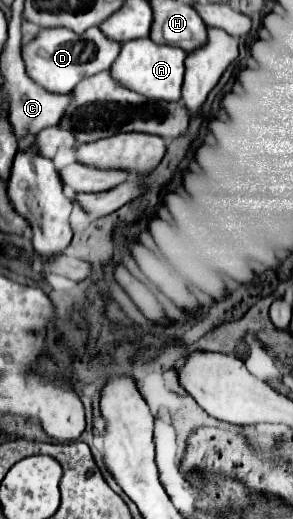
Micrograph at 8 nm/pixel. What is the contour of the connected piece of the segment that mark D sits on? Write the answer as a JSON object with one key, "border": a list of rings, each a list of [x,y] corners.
{"border":[[[90,27],[84,35],[76,35],[68,29],[48,29],[40,31],[38,39],[22,47],[22,57],[26,63],[28,75],[52,93],[70,93],[82,79],[92,77],[100,71],[110,69],[114,59],[120,53],[120,43],[108,39],[98,27]]]}

